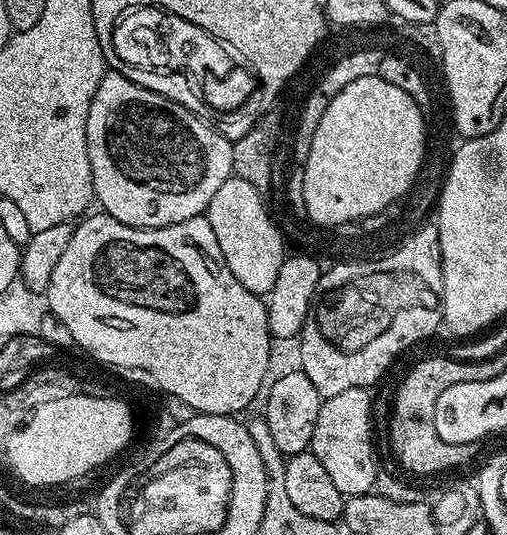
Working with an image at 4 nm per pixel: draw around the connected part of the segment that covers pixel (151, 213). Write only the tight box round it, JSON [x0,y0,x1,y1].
[87,70,233,228]

